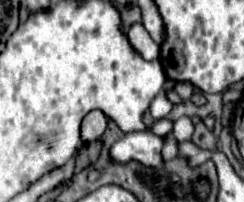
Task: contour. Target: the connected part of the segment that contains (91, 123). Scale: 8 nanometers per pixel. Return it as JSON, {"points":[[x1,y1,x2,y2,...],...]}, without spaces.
{"points":[[92,110,82,120,82,140,84,142,94,142,106,132,106,128,108,128,108,118,104,116,104,112]]}

